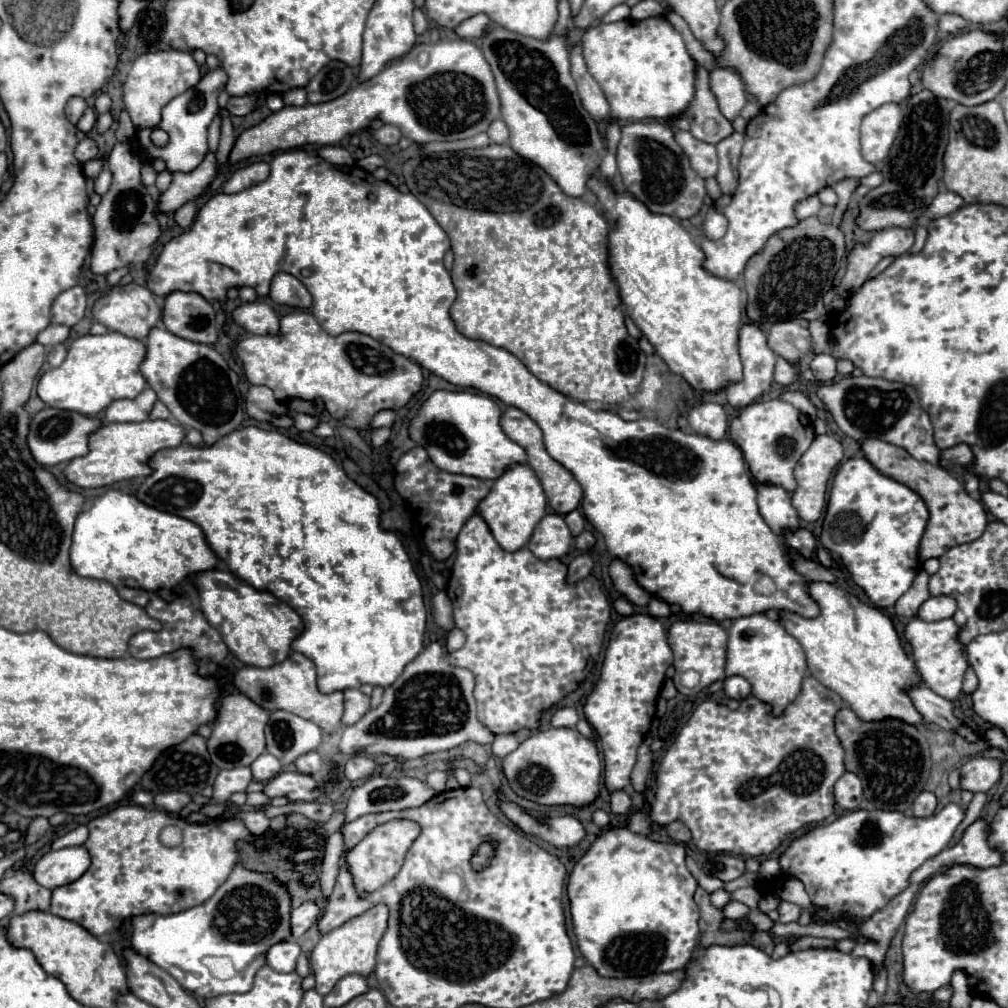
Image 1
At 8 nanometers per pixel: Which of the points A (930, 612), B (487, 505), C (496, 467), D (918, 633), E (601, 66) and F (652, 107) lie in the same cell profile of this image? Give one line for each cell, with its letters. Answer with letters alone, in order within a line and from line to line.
A
B
C
D
E F

